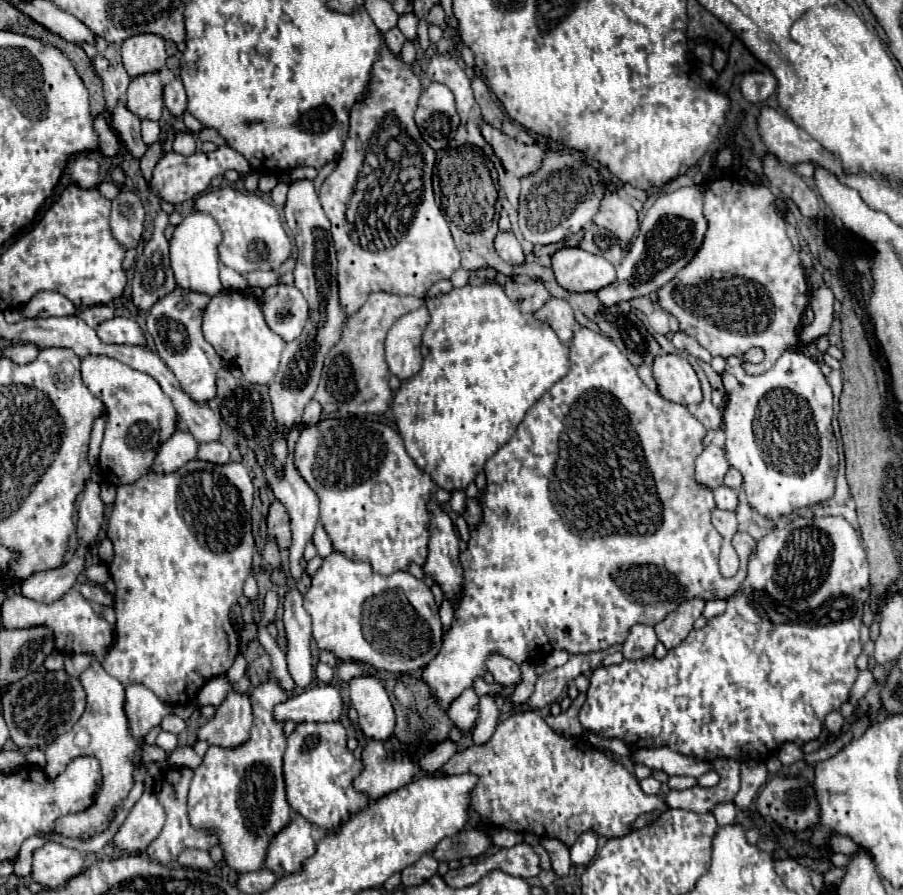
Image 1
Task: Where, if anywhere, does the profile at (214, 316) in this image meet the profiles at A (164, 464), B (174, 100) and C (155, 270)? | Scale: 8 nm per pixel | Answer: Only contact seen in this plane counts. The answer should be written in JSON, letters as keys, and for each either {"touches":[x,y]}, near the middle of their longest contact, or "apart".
{"A":"apart","B":"apart","C":"apart"}

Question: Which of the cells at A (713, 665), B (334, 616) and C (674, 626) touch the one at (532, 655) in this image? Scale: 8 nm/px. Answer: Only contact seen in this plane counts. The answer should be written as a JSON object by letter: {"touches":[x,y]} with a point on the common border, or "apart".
{"A":{"touches":[746,572]},"B":{"touches":[436,654]},"C":{"touches":[678,605]}}

